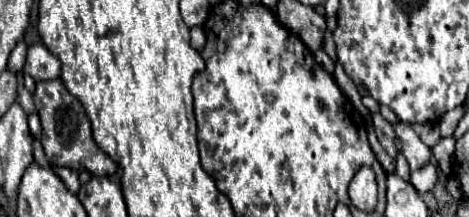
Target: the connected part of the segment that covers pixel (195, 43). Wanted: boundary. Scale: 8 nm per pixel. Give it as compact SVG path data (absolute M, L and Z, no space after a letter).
M202 27L190 29L190 45L197 51L201 51L206 43L206 36Z

